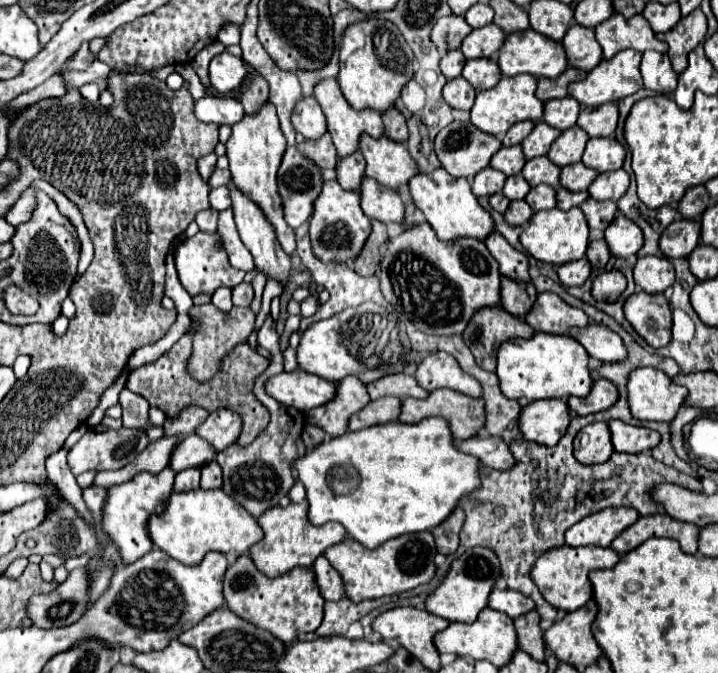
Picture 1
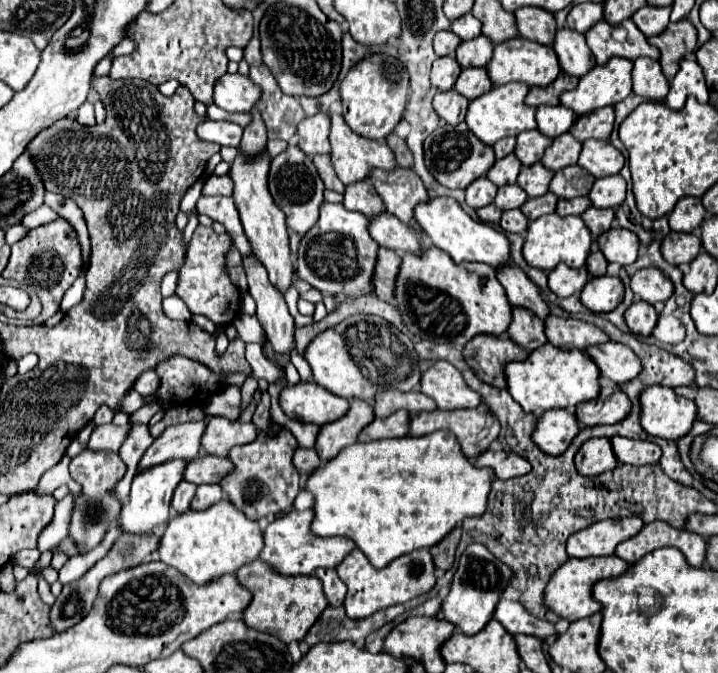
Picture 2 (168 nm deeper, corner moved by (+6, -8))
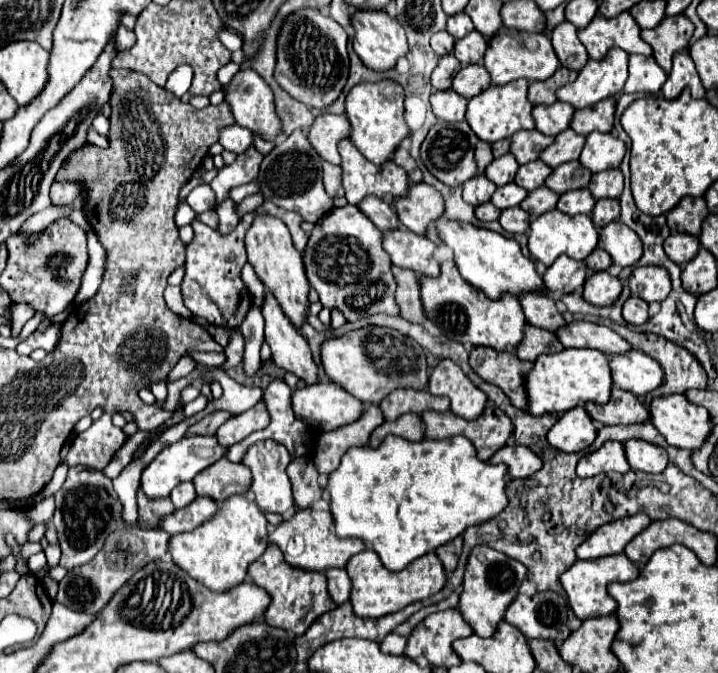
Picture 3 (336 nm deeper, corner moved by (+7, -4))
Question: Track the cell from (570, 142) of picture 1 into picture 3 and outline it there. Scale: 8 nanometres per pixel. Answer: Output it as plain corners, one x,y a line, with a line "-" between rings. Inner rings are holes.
567,129
559,133
555,141
541,153
541,161
545,161
549,167
557,167
565,161
579,159
583,145
585,145
585,137

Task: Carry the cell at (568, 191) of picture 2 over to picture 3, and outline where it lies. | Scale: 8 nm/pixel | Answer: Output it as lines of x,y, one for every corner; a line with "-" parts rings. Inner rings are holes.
567,161
553,169
553,173
547,177
545,185
555,193
565,193
571,189
583,189
591,181
591,171
585,169
579,161

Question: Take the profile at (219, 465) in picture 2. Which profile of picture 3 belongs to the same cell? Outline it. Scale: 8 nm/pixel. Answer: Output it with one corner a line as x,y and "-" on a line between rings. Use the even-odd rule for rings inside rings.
225,457
213,463
213,467
201,471
201,475
195,475
193,485
197,489
197,495
207,495
215,501
223,501
229,495
247,493
249,481
249,467
245,467
243,463
229,463

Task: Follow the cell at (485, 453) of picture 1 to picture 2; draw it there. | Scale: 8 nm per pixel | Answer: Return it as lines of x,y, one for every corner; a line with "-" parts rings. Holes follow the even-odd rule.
488,449
486,453
482,453
482,457
474,459
476,467
490,467
494,469
498,479
512,479
512,477
522,477
526,475
532,467
530,463
516,455
516,453
506,453
506,451
492,451

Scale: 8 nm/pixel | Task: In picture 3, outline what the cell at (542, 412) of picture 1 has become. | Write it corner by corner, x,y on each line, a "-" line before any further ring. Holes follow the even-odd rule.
573,407
549,429
547,441
561,451
581,451
593,443
597,429
583,407

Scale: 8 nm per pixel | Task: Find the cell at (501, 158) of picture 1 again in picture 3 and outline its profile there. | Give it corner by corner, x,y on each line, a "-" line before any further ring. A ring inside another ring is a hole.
507,153
507,155
499,157
499,159
493,159
493,163
487,167
485,175
487,175
495,185
505,185
505,183
511,183
511,181
513,181
517,169
519,169
517,159
515,159
511,153

